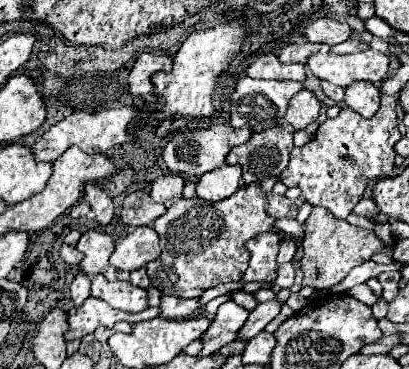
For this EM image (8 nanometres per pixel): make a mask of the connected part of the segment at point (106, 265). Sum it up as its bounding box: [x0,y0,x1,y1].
[78,230,117,281]

